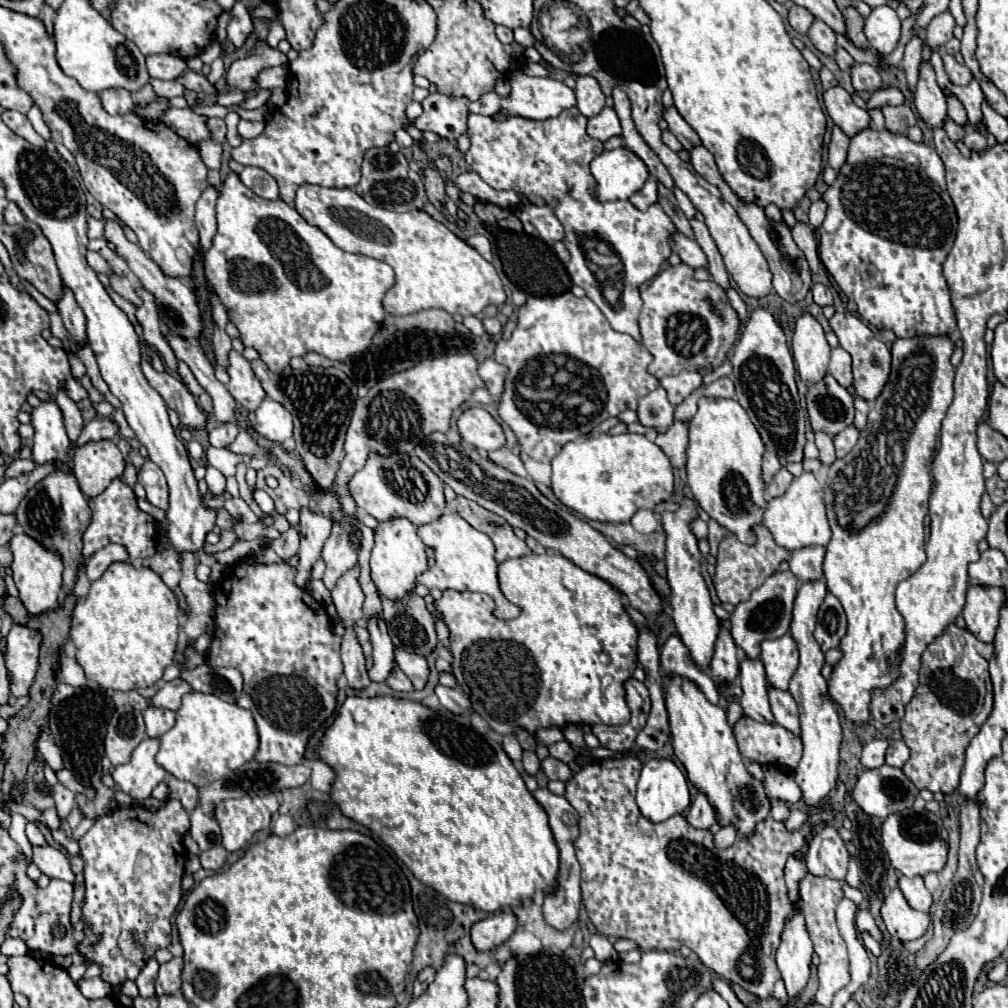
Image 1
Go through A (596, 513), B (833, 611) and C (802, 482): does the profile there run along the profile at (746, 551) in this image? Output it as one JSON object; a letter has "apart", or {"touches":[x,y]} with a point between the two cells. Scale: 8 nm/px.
{"A":"apart","B":"apart","C":{"touches":[774,539]}}

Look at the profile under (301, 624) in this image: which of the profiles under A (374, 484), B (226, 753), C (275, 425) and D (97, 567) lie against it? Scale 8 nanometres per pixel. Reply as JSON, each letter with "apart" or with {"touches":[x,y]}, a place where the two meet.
{"A":"apart","B":{"touches":[255,725]},"C":"apart","D":"apart"}

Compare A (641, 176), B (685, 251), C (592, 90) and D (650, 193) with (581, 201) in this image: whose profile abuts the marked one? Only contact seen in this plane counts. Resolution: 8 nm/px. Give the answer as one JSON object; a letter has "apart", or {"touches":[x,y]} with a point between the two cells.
{"A":{"touches":[595,183]},"B":{"touches":[670,241]},"C":{"touches":[581,113]},"D":{"touches":[639,208]}}

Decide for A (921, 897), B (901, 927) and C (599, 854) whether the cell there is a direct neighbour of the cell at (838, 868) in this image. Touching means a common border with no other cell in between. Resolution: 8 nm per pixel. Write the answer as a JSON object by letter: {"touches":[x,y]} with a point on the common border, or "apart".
{"A":"apart","B":"apart","C":{"touches":[824,876]}}

